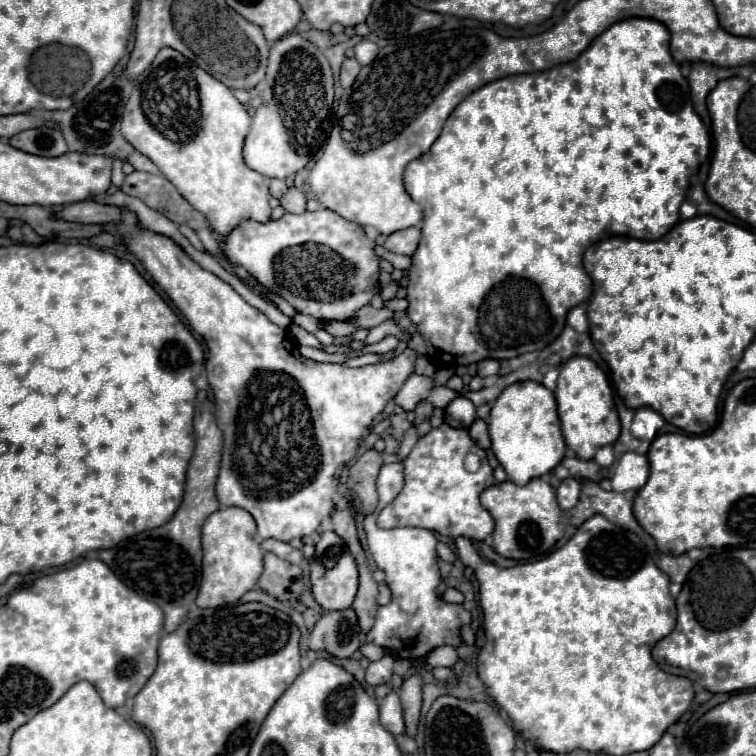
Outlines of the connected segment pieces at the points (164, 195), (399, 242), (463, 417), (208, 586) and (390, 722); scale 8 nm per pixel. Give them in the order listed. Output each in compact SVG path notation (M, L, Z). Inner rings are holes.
M132 172L132 174L126 176L126 180L124 180L124 184L122 184L120 190L122 190L124 194L128 194L128 196L140 198L144 204L148 204L152 210L160 212L162 216L170 218L172 222L176 222L176 224L188 224L188 226L198 234L198 238L202 240L206 252L210 252L212 256L216 256L216 258L222 260L222 262L228 260L226 254L224 254L224 252L220 250L220 246L218 246L218 240L216 240L218 236L216 236L214 232L210 232L210 228L206 228L206 220L204 220L204 216L202 216L198 210L194 210L194 208L192 208L192 206L178 194L178 190L172 186L172 182L168 182L164 176L148 174L148 172Z
M414 226L414 228L406 228L406 230L390 234L384 242L384 248L396 254L412 256L418 248L418 242L420 242L420 226Z
M464 396L454 398L454 400L444 408L444 422L450 424L450 426L468 428L474 420L476 420L476 408L474 408L474 404L472 404L468 398L464 398Z
M222 508L210 514L202 526L202 584L196 604L200 608L220 608L238 602L252 590L262 574L264 550L254 540L256 522L242 508Z
M392 690L382 702L380 702L380 724L392 732L394 736L404 734L404 720L402 720L402 706L398 690Z

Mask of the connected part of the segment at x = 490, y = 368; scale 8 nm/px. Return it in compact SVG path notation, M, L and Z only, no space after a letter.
M488 358L488 360L480 360L478 362L478 376L482 376L482 378L494 376L494 374L498 374L498 370L500 370L500 362L498 360Z

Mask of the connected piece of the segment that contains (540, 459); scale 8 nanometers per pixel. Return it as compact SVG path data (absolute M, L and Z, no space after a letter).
M524 380L508 386L492 404L488 416L488 432L494 456L506 470L508 480L518 486L524 486L532 478L554 470L564 458L566 444L560 430L556 398L554 392L540 382Z

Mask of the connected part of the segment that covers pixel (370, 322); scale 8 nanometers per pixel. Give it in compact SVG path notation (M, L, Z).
M364 306L362 310L358 310L358 314L350 322L360 326L360 328L372 328L372 326L382 324L384 320L390 320L390 318L394 318L394 312L388 310L388 308L374 310L372 306Z

